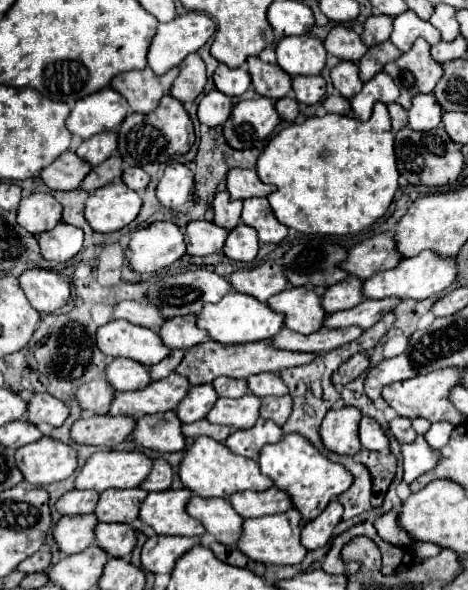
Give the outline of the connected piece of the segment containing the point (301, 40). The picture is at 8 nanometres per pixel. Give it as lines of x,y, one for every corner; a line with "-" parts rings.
284,37
276,45
276,59
288,75
320,75
326,65
326,49
318,37

